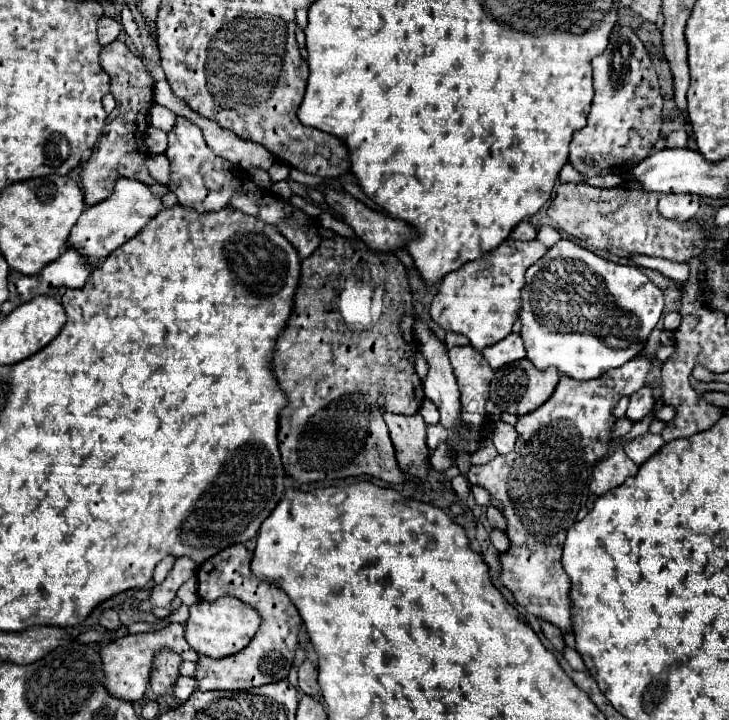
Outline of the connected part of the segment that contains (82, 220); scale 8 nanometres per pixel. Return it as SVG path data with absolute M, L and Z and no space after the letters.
M121 177L109 199L93 207L87 207L83 211L83 215L79 217L79 223L69 233L67 247L79 251L85 257L85 261L95 267L117 247L121 247L125 241L135 237L145 227L145 223L149 223L161 209L163 209L161 199L153 195L149 187L145 187L143 183L137 183L135 179Z

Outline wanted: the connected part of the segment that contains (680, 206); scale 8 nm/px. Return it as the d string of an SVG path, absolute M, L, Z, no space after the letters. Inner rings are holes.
M661 195L659 211L673 221L693 219L699 211L699 195Z

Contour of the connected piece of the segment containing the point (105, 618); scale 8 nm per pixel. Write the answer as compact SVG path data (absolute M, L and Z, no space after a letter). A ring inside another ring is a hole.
M115 609L103 611L103 615L101 615L101 625L103 625L105 629L109 629L109 631L117 631L117 629L121 627L121 621L119 621L117 611L115 611Z

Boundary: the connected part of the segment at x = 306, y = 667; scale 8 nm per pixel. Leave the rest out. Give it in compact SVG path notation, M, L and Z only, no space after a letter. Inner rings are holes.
M305 659L299 667L299 687L309 697L315 697L321 691L317 683L317 667L313 665L311 659Z

